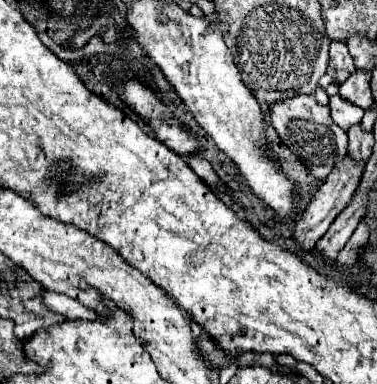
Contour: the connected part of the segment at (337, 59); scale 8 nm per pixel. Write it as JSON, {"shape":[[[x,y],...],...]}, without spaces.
{"shape":[[[330,44],[330,66],[328,66],[328,74],[340,82],[344,82],[350,74],[356,72],[354,60],[348,52],[346,44]]]}

